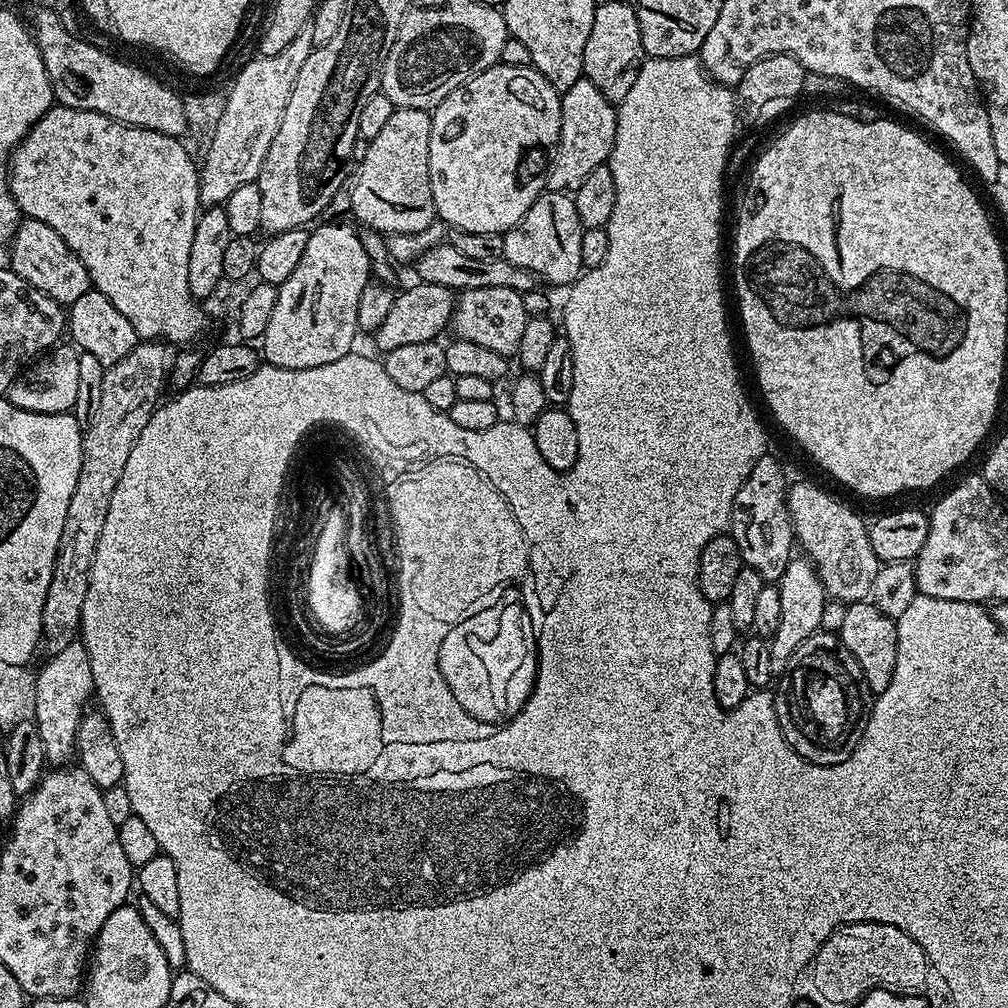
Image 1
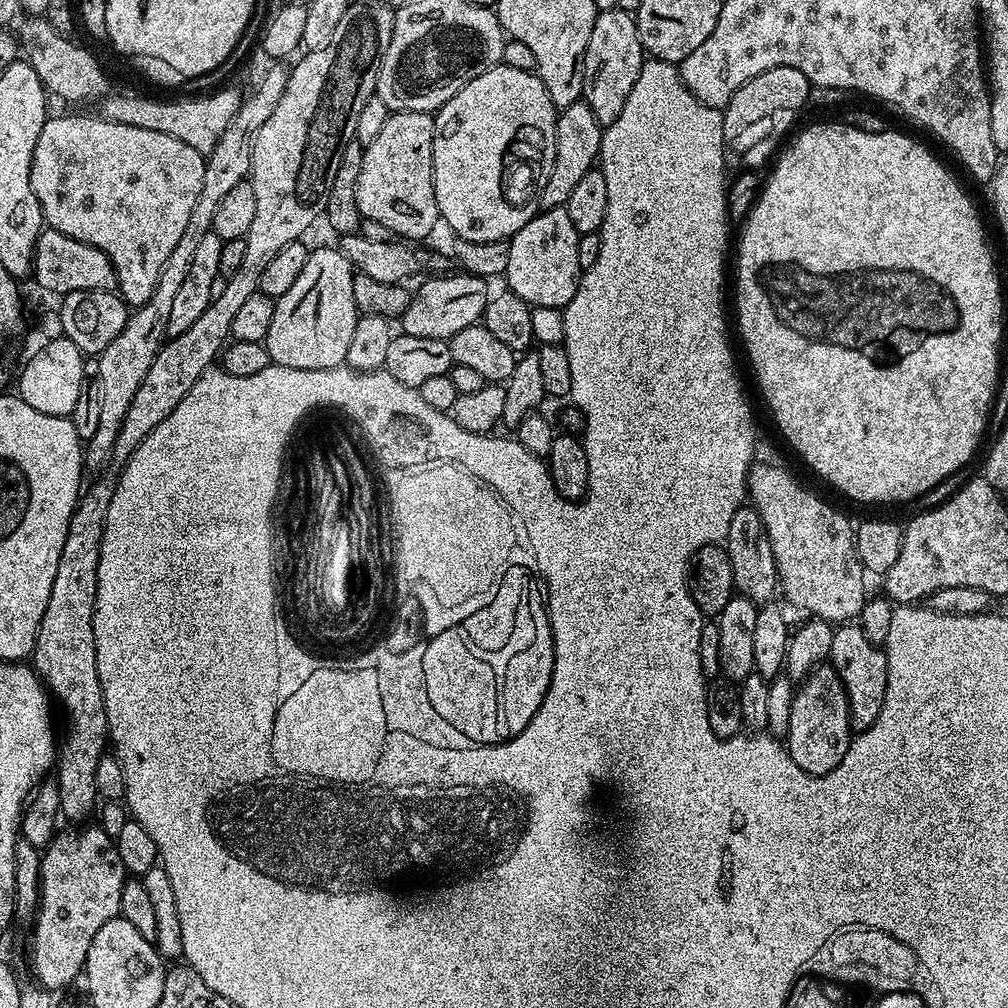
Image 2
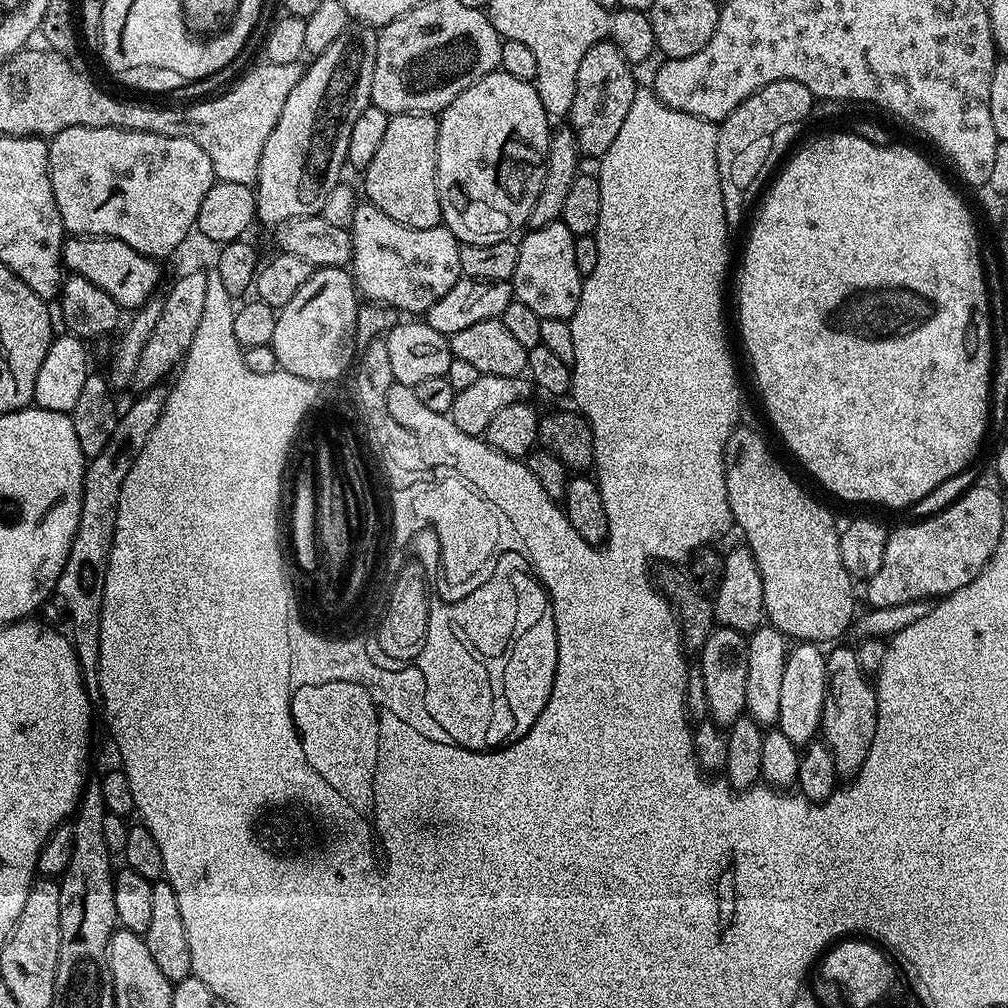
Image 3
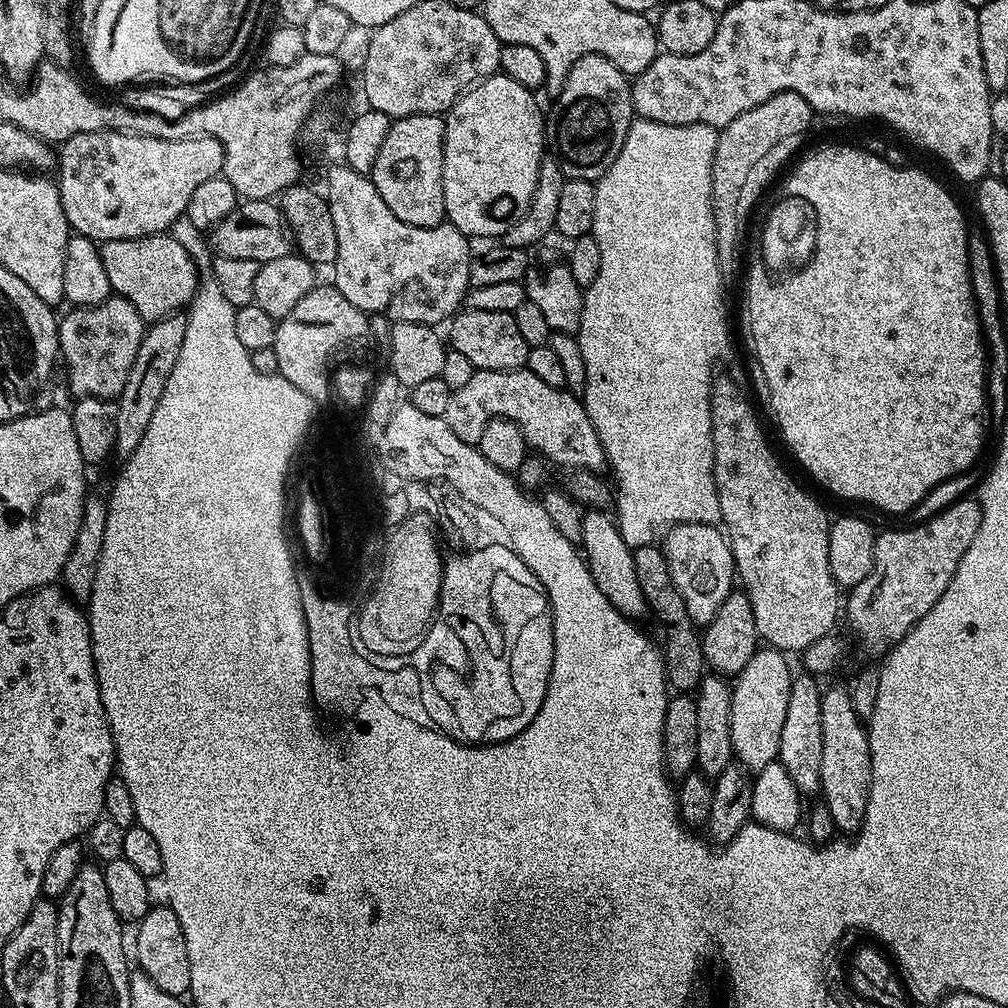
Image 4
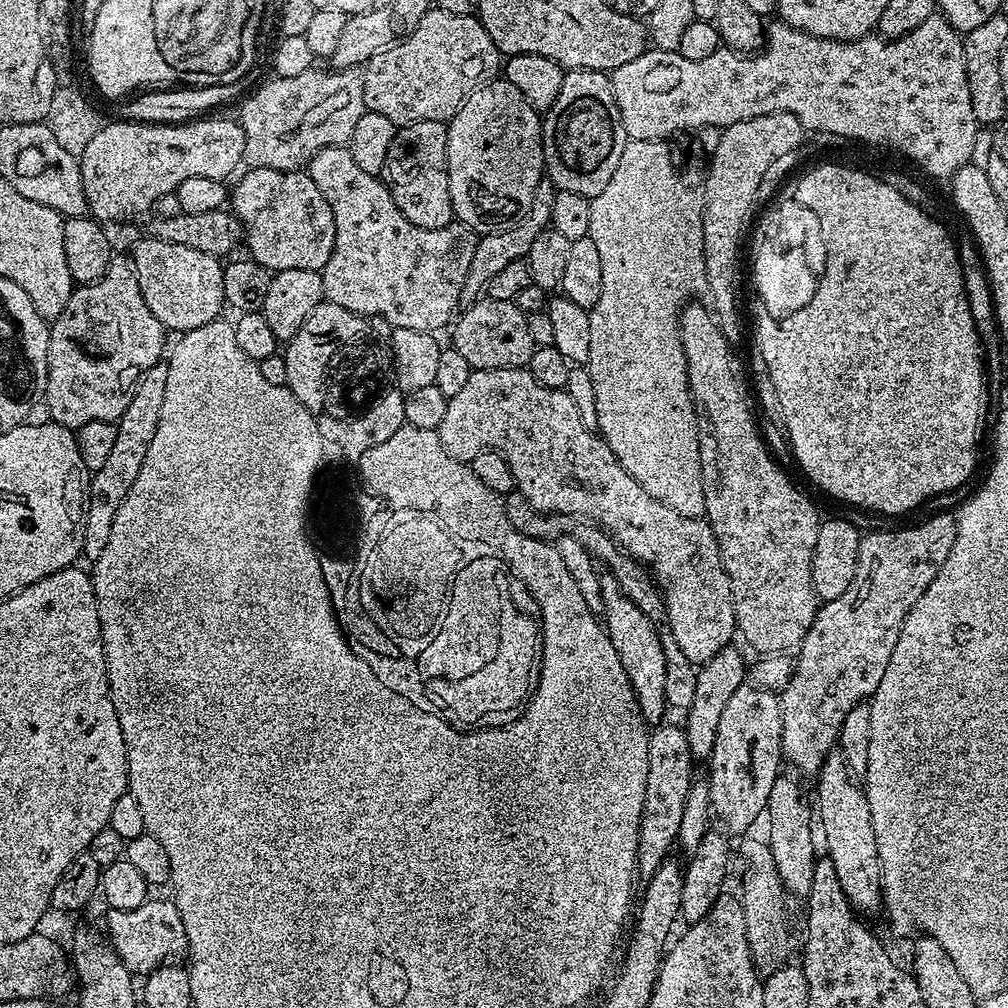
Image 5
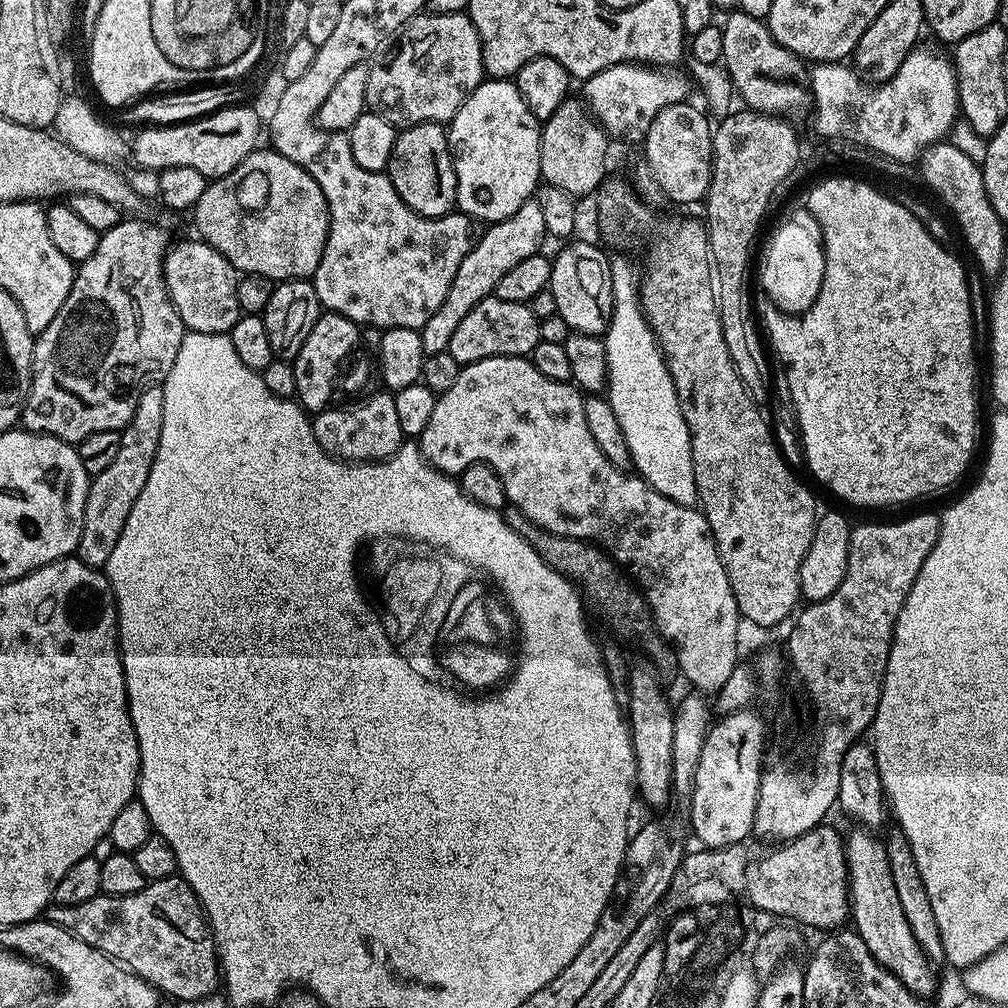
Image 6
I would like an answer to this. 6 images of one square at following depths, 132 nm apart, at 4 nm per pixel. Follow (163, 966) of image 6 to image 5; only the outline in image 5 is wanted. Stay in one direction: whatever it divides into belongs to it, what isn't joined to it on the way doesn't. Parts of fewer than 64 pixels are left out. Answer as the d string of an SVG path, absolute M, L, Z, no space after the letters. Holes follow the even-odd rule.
M149 898L142 906L138 906L138 910L111 910L107 913L106 935L118 958L122 958L124 965L133 974L153 972L188 947L188 935L186 926L182 926L182 914L178 914L175 899L167 899Z

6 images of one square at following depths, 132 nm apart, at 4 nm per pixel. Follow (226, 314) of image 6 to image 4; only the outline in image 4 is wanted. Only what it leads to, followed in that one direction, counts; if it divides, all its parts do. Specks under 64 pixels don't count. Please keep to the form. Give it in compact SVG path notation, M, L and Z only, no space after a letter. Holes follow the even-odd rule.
M170 234L105 240L100 253L113 293L130 302L146 322L179 313L191 304L198 287L196 264Z

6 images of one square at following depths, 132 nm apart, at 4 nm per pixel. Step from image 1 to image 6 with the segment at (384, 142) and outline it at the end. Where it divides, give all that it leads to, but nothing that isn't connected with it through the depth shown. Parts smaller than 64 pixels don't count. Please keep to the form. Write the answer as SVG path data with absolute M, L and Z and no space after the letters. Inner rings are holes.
M415 124L397 135L386 175L402 202L423 216L447 216L456 208L456 171L444 124Z

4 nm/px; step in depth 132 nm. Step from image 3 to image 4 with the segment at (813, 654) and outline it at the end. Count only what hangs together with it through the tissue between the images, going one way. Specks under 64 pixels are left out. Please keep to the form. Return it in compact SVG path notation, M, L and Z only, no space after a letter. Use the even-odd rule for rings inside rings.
M811 674L793 675L790 686L790 703L786 706L786 722L782 722L782 742L778 762L786 766L786 774L794 778L801 797L817 795L822 778L822 688L817 677Z

